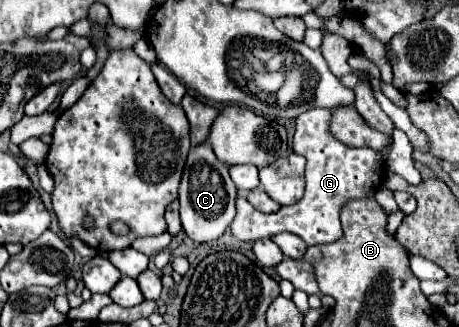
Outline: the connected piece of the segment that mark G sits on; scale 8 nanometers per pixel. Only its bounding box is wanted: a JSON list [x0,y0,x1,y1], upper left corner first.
[230,110,382,246]

